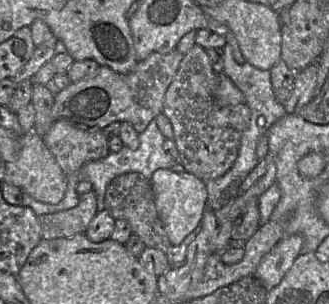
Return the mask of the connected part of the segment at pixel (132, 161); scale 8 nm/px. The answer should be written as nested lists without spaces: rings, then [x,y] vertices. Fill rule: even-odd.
[[[156,119],[148,125],[146,130],[139,135],[140,145],[138,149],[132,150],[128,147],[122,147],[118,152],[110,152],[105,158],[90,161],[86,163],[78,174],[71,174],[67,178],[67,190],[63,200],[58,204],[48,204],[36,200],[29,193],[23,194],[23,205],[34,210],[38,216],[44,214],[56,213],[76,207],[80,201],[80,195],[77,192],[77,185],[80,181],[89,181],[93,185],[96,193],[97,209],[99,212],[105,210],[105,193],[111,181],[122,174],[130,172],[139,172],[148,179],[152,178],[153,173],[158,169],[170,169],[176,164],[175,159],[163,149],[165,137],[161,133]]]

